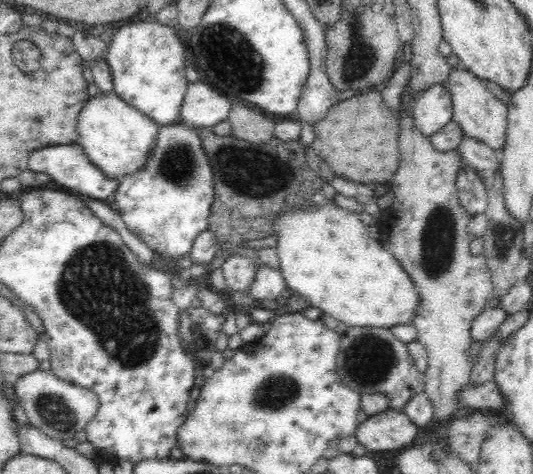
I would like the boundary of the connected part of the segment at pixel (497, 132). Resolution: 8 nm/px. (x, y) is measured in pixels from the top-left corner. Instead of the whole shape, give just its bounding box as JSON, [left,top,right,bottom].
[442,64,508,150]

